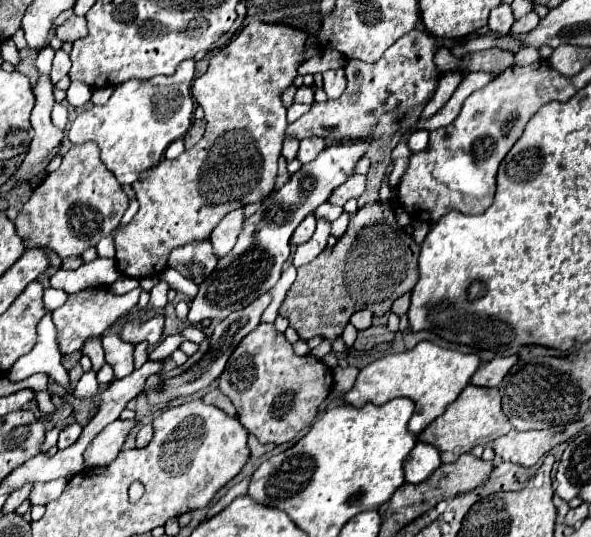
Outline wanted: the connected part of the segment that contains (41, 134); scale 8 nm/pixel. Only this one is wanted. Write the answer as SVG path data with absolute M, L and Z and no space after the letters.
M40 77L38 85L34 87L34 95L36 95L36 107L32 111L32 129L34 129L34 139L30 145L30 151L24 159L24 163L20 165L16 177L24 177L32 167L36 167L38 163L42 163L42 159L60 145L62 141L62 131L56 129L50 121L50 113L54 107L54 95L52 95L54 85L46 79Z

